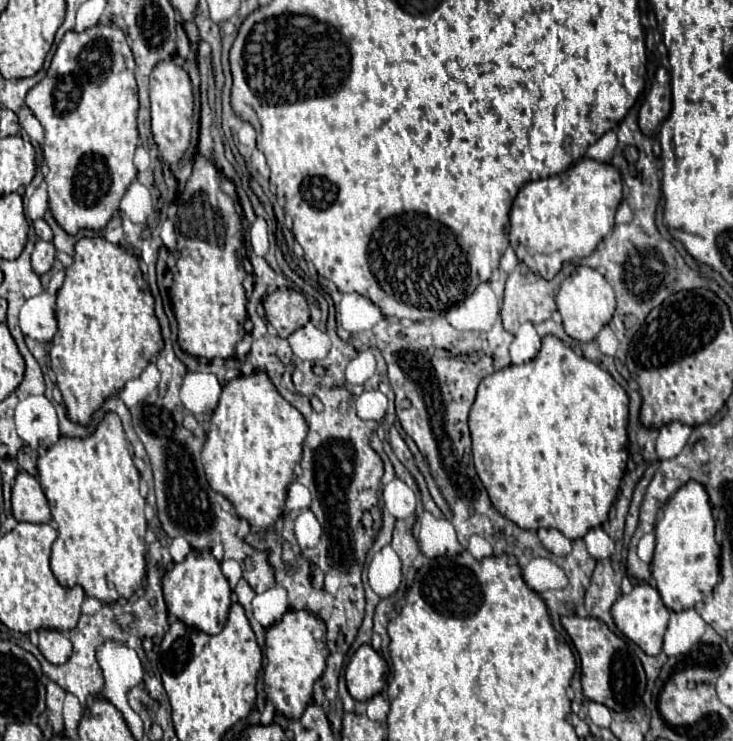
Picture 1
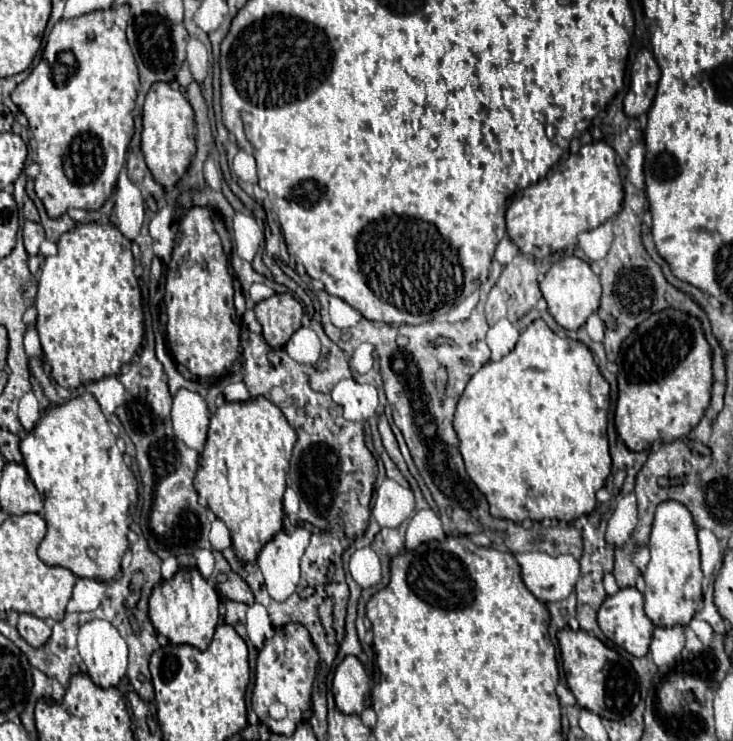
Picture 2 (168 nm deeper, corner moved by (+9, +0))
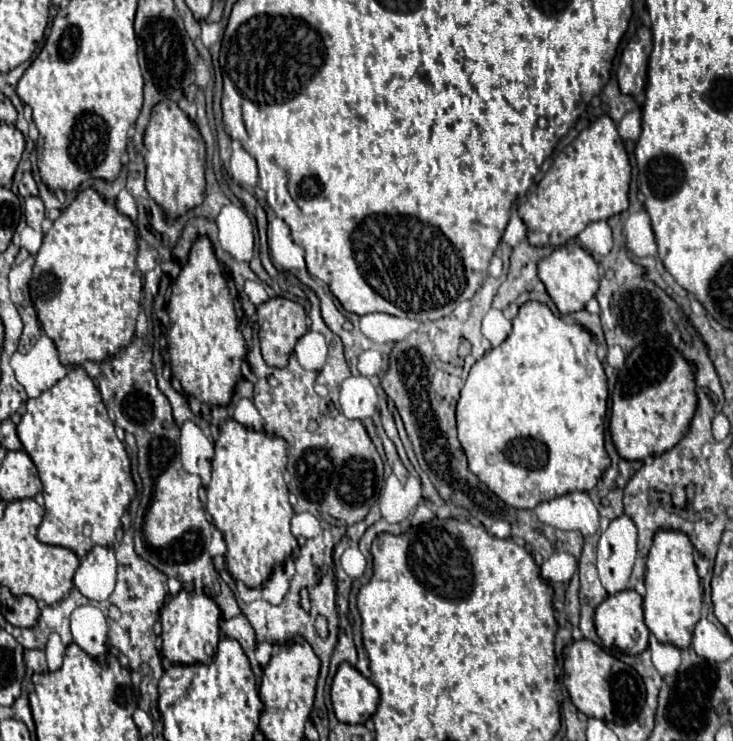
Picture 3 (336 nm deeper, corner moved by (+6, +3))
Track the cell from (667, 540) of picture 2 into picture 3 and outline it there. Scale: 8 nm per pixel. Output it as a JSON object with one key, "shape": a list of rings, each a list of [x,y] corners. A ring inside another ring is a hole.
{"shape":[[[661,530],[655,534],[645,572],[645,586],[647,586],[647,592],[643,596],[645,626],[659,642],[677,646],[681,650],[689,648],[691,644],[691,636],[695,624],[701,618],[701,604],[703,604],[703,590],[697,576],[697,566],[693,562],[693,554],[695,550],[683,532]]]}

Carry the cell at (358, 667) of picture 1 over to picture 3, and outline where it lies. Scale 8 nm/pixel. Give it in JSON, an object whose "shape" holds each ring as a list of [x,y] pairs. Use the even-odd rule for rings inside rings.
{"shape":[[[341,664],[331,686],[331,702],[339,722],[365,724],[377,710],[379,690],[351,664]]]}

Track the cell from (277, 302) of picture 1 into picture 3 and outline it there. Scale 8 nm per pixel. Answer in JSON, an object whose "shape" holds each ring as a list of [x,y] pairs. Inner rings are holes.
{"shape":[[[271,298],[257,308],[259,340],[265,362],[285,368],[297,340],[307,332],[305,308],[289,298]]]}

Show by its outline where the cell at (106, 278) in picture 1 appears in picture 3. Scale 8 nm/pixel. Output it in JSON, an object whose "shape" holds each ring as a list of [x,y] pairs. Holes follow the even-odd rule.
{"shape":[[[85,188],[77,198],[61,210],[61,216],[43,236],[43,244],[35,254],[29,296],[37,310],[45,334],[57,344],[63,366],[79,366],[85,360],[103,362],[109,354],[131,344],[135,336],[135,320],[141,308],[143,274],[137,270],[137,232],[131,218],[121,214],[115,204],[103,198],[95,188]]]}

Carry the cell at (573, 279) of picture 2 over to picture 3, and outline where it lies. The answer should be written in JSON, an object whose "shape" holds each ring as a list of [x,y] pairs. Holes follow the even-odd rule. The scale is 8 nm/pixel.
{"shape":[[[565,244],[565,246],[555,248],[549,256],[545,256],[541,260],[541,264],[537,266],[537,272],[561,314],[571,314],[571,312],[583,310],[585,304],[591,298],[595,298],[595,294],[599,290],[599,278],[601,278],[599,266],[593,260],[593,256],[577,244]]]}

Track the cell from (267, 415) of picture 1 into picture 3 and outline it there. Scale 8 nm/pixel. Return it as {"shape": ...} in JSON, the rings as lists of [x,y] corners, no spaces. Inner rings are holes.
{"shape":[[[235,420],[221,424],[215,442],[211,484],[207,488],[207,512],[213,518],[213,526],[225,538],[225,564],[229,574],[247,588],[261,588],[271,572],[283,566],[297,546],[289,530],[293,508],[283,480],[285,466],[287,442],[283,438],[247,430]]]}

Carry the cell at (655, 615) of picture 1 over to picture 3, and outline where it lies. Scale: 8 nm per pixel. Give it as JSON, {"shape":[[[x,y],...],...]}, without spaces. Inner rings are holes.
{"shape":[[[623,590],[607,596],[595,612],[595,630],[605,648],[619,648],[625,654],[641,654],[647,648],[649,630],[643,622],[643,598],[635,590]]]}

